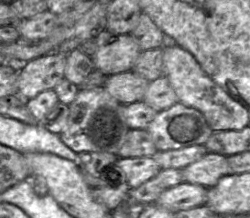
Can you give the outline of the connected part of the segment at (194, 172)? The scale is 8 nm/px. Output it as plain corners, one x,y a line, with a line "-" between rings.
207,152
198,161
181,169
183,182
206,188
215,186
220,178
230,174
227,157
214,152

